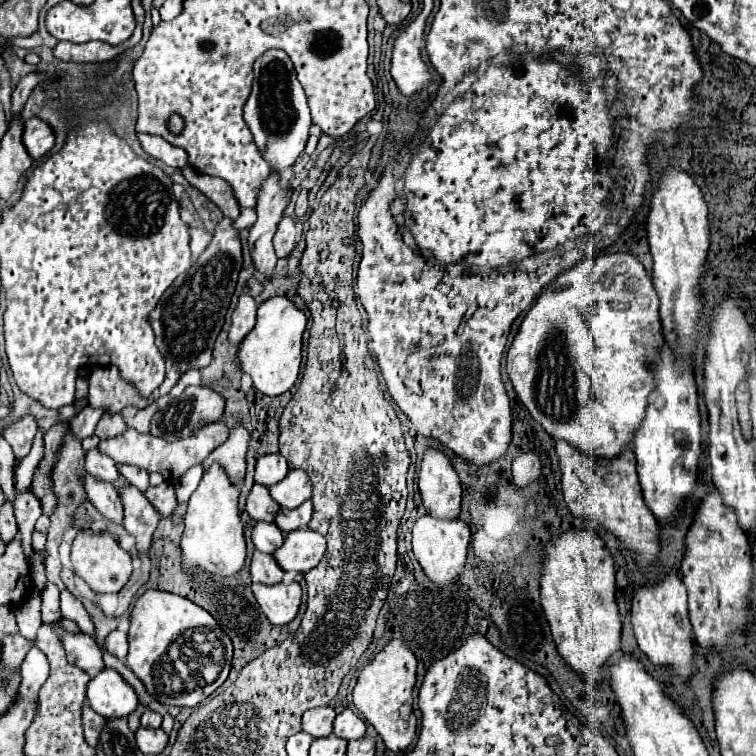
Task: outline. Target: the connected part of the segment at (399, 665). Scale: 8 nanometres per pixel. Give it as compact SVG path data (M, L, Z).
M392 638L374 660L362 668L354 686L354 706L376 728L388 750L406 750L416 736L416 716L412 712L412 688L416 684L416 656L400 640Z

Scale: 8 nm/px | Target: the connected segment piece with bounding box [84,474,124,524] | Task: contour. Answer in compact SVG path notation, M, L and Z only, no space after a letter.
M84 478L86 482L86 494L88 494L88 500L96 506L96 510L116 522L116 524L122 524L124 522L124 508L122 508L122 500L116 492L116 488L110 484L110 482L98 482L94 478Z

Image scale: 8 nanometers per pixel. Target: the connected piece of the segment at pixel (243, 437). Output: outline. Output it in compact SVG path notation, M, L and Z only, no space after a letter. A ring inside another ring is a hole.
M244 424L230 428L228 440L224 444L220 444L216 450L212 450L210 456L202 462L204 470L208 470L212 462L218 462L224 468L230 482L240 486L244 482L244 474L246 474L248 444L250 444L250 432Z

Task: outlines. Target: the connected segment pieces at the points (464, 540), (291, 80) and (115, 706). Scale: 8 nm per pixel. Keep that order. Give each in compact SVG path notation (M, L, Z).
M424 514L414 522L412 528L412 552L424 568L426 576L438 584L450 584L458 578L466 562L466 548L470 544L470 526L462 518L436 518L432 514Z
M266 50L254 62L254 86L252 94L244 106L244 122L254 134L256 146L262 152L264 160L270 164L270 170L278 176L292 168L308 142L308 128L312 124L310 110L306 104L304 90L296 80L294 66L286 52Z
M110 668L98 672L86 692L88 704L104 718L126 718L138 708L138 696L132 686Z

